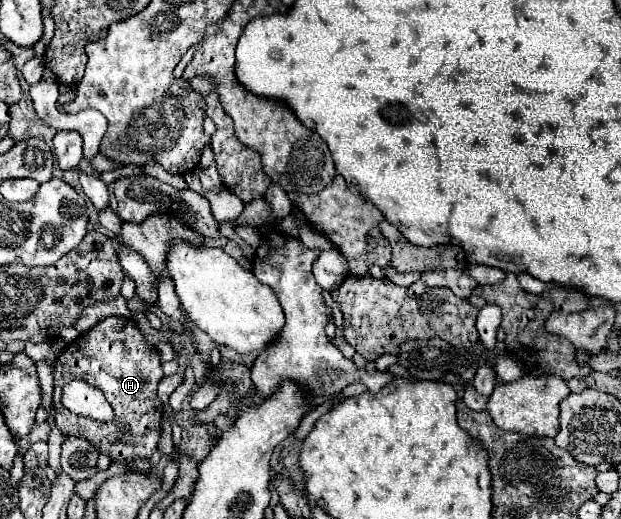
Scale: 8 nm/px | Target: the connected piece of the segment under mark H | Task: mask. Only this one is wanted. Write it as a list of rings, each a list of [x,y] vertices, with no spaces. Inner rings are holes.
[[[107,317],[63,349],[55,359],[55,423],[65,435],[89,439],[101,453],[109,455],[111,461],[151,457],[157,449],[163,419],[163,403],[159,403],[157,397],[157,385],[161,379],[163,369],[159,351],[145,341],[137,323],[125,317]],[[73,379],[83,379],[89,385],[99,387],[115,411],[115,421],[103,423],[67,411],[61,403],[61,389]]]

